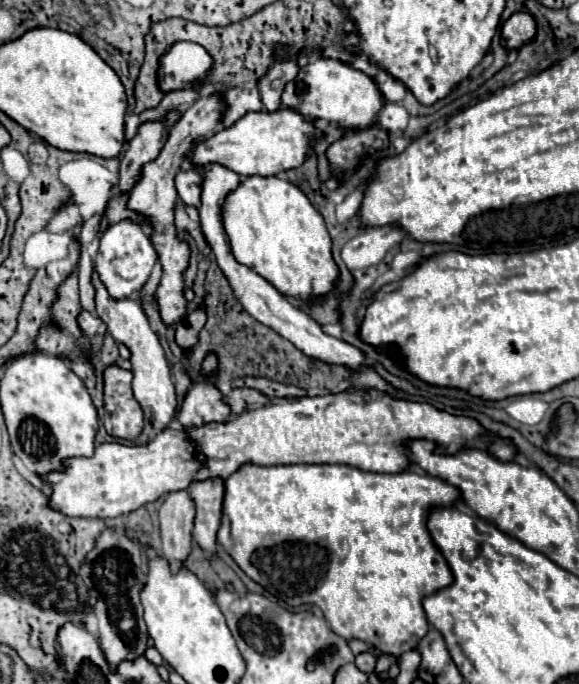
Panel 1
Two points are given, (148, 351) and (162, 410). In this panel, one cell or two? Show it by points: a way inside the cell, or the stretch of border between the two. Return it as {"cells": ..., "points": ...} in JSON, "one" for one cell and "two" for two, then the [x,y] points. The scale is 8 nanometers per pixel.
{"cells":"one","points":[[161,401]]}

